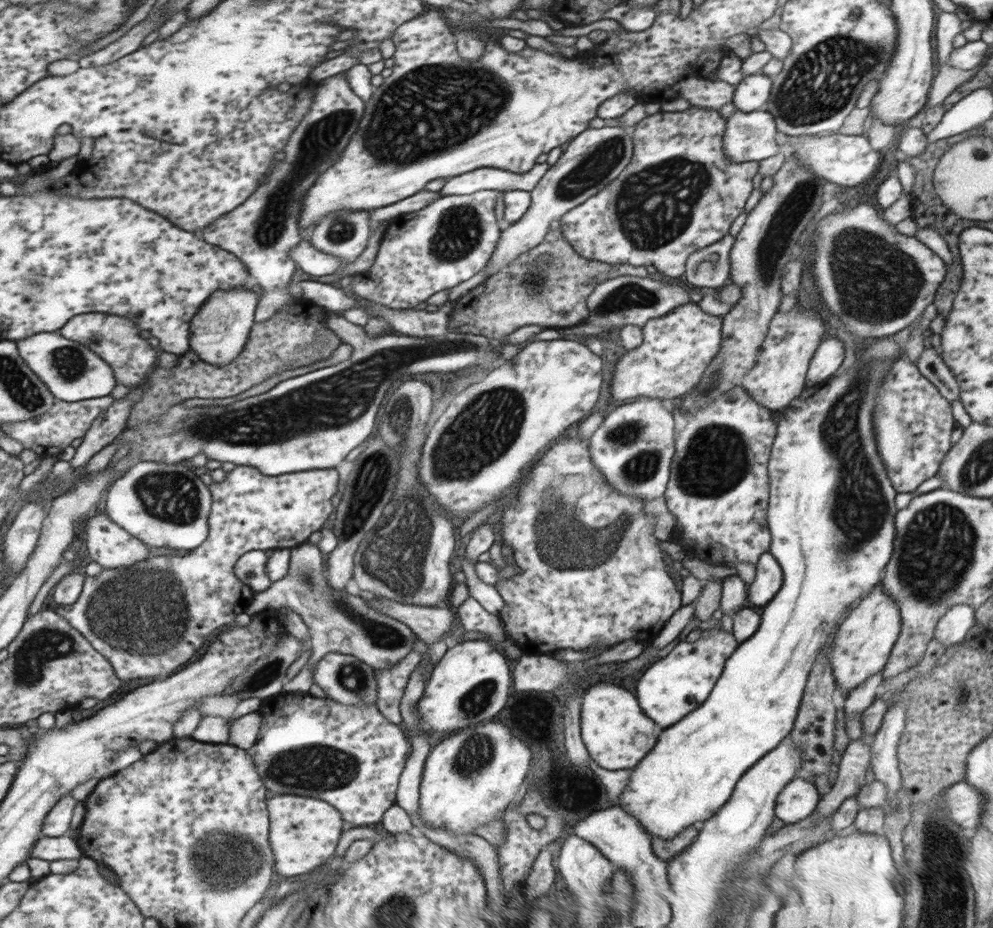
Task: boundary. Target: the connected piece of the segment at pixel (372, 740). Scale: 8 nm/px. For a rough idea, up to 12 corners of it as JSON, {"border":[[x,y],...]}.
{"border":[[263,699],[276,794],[379,826],[411,753],[376,704]]}

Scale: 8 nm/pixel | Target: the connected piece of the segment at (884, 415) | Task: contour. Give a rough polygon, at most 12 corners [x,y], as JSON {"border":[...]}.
{"border":[[908,359],[884,376],[877,452],[914,492],[950,451],[951,402]]}

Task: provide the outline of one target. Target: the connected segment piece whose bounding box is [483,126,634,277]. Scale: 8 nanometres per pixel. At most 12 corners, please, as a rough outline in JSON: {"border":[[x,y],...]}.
{"border":[[587,127],[501,232],[487,276],[536,248],[552,220],[609,185],[630,130]]}

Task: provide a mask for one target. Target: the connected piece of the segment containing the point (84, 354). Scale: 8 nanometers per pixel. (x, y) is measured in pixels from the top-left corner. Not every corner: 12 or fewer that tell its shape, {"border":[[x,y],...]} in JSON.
{"border":[[42,332],[15,340],[56,401],[108,396],[109,362]]}

